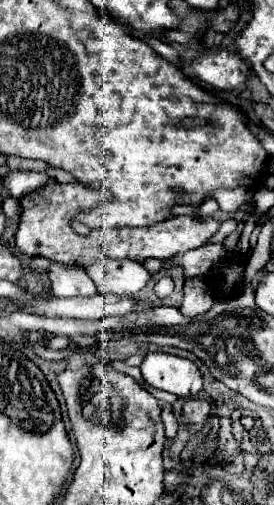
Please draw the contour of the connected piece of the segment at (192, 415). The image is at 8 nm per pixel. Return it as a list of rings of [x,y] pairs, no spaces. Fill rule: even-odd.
[[[186,400],[182,414],[188,422],[202,424],[210,416],[210,402],[208,400]]]

